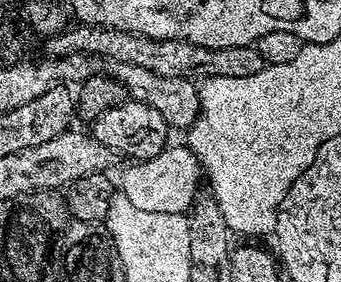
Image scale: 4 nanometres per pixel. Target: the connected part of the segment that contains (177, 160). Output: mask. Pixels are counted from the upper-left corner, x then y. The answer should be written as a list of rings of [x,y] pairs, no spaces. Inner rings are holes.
[[[168,146],[153,158],[137,160],[128,165],[119,176],[119,184],[117,180],[117,188],[123,196],[129,198],[129,202],[133,202],[133,206],[137,206],[140,210],[153,210],[153,214],[186,213],[191,203],[195,201],[195,197],[200,195],[199,160],[186,146],[180,148]]]

